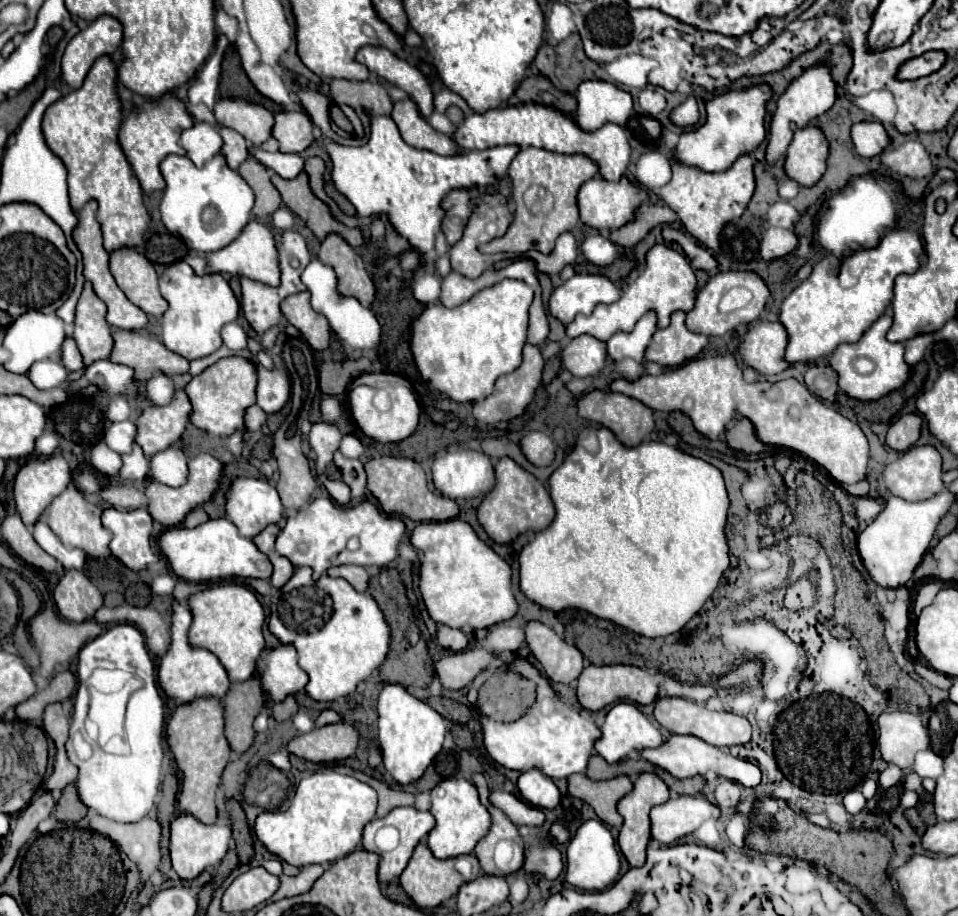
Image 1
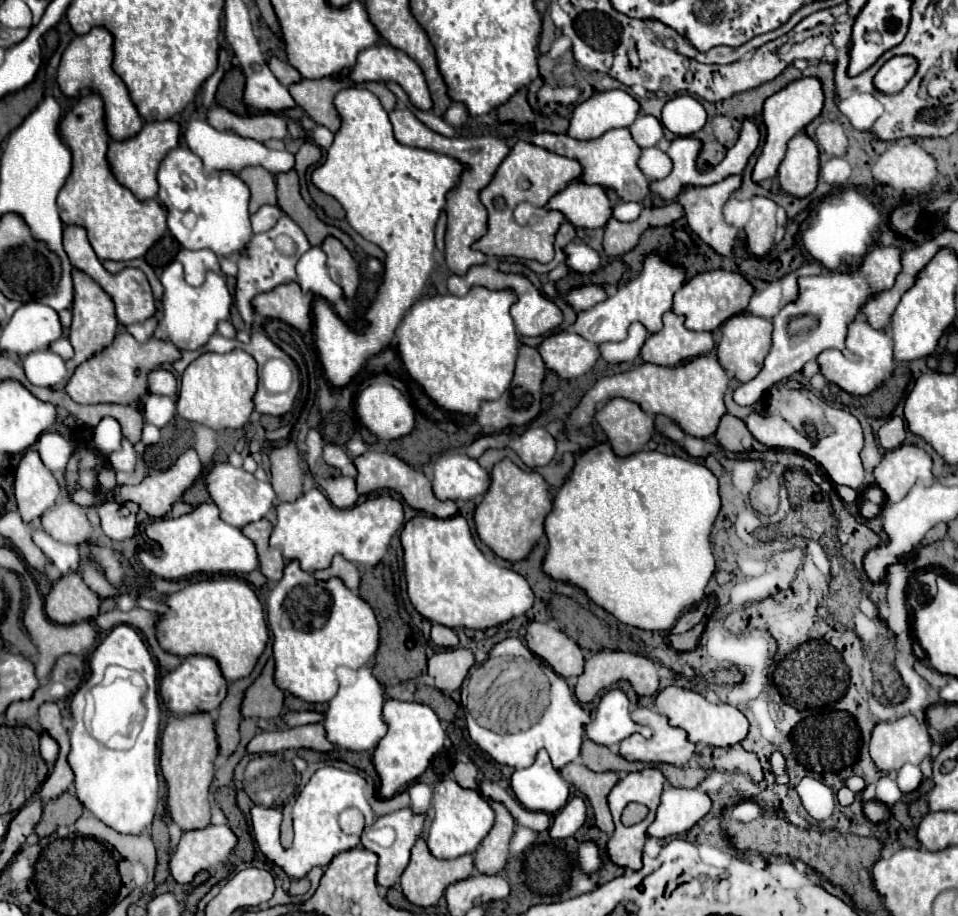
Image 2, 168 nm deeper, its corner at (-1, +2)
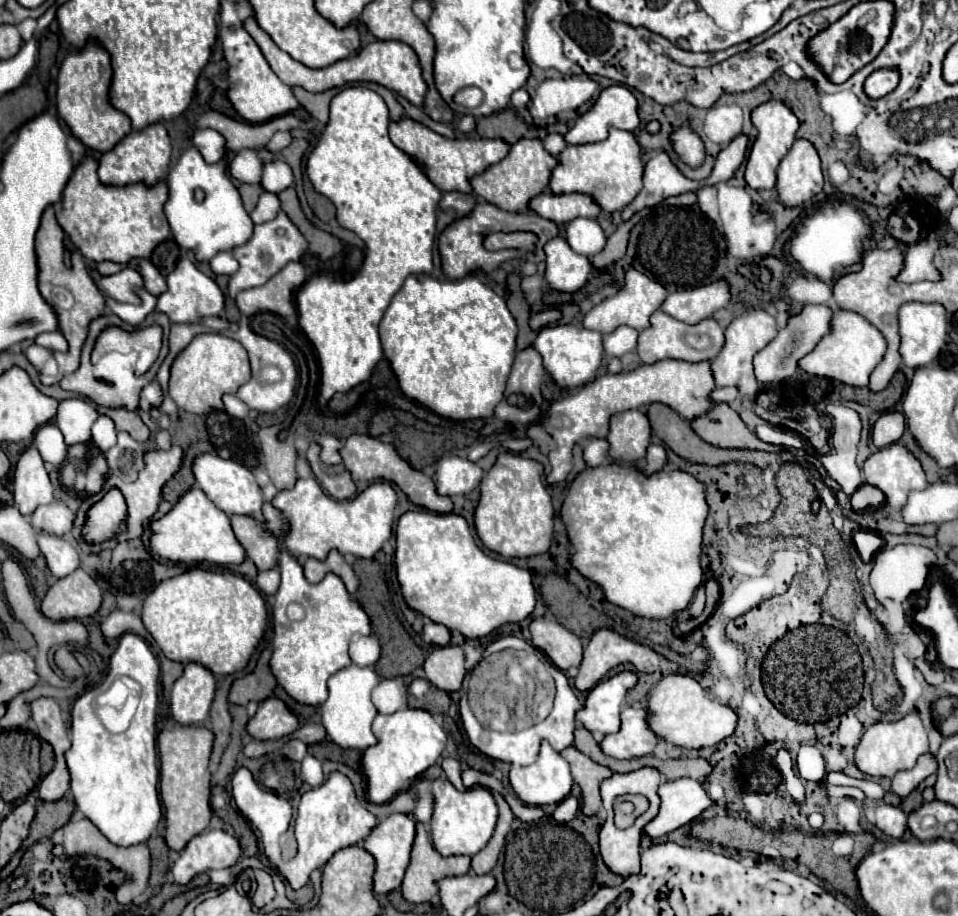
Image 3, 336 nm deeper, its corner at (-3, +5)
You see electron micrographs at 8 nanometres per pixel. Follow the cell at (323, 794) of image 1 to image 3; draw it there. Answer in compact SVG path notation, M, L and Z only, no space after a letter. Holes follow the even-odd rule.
M335 771L329 775L329 779L321 787L307 791L301 799L299 817L294 830L299 843L297 857L291 861L283 861L281 851L265 851L265 855L293 889L301 889L307 883L311 871L323 867L339 849L361 843L373 831L375 825L377 825L377 819L355 801L351 781L345 775Z

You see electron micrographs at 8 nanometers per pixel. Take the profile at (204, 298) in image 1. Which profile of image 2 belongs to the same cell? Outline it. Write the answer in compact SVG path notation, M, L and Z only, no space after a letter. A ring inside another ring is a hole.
M173 260L165 268L165 272L161 276L161 284L165 288L165 294L161 300L163 320L159 322L159 326L155 330L155 338L169 340L179 350L199 350L217 332L217 324L221 320L229 320L233 298L231 298L229 288L225 284L225 278L221 274L207 272L205 282L199 288L193 288L183 278L183 264Z

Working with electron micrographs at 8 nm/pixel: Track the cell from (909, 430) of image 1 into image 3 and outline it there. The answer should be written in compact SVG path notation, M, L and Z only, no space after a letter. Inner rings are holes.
M891 411L891 413L883 413L875 425L873 425L873 445L875 447L887 447L891 443L895 443L905 431L905 417L903 413L897 413L897 411Z

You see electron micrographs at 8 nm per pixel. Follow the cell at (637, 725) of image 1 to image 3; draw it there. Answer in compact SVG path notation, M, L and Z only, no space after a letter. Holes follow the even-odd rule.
M621 671L589 689L583 709L577 711L577 721L581 721L597 741L607 733L617 733L621 727L621 699L625 699L629 687L637 685L637 679L635 671Z

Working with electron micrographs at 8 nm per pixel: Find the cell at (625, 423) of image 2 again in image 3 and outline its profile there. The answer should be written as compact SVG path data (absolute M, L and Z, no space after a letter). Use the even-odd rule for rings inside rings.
M629 409L611 417L607 435L609 455L615 461L637 463L645 457L651 439L651 425L643 411Z

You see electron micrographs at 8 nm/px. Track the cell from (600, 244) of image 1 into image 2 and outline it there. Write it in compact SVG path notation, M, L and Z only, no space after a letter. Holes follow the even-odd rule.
M571 242L567 244L565 252L567 252L567 266L575 272L591 274L601 264L601 252L597 252L585 242Z

